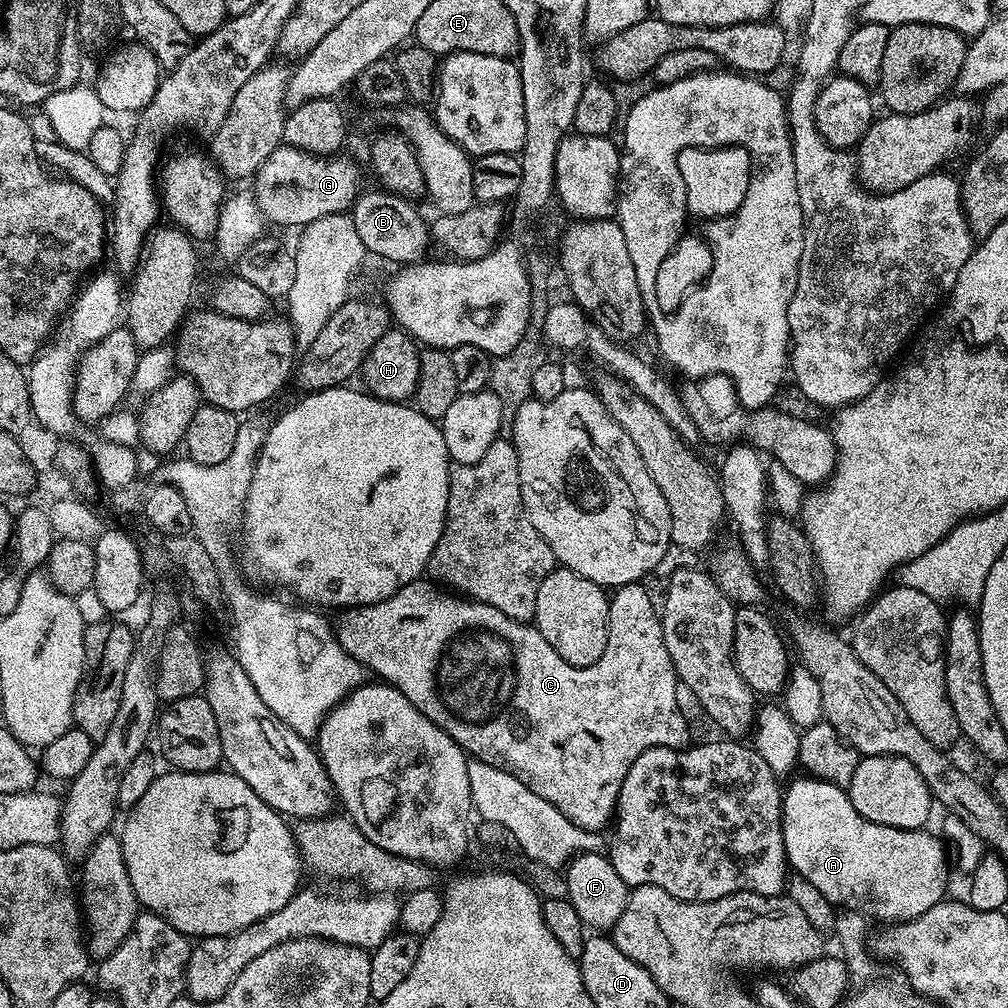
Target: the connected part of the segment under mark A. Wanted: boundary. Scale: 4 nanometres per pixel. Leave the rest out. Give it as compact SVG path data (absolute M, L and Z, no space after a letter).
M815 776L801 777L783 789L780 814L784 824L784 853L793 873L806 878L837 909L859 912L865 918L873 916L876 920L885 920L883 923L888 926L918 918L926 914L930 906L945 899L950 860L944 857L946 844L939 835L931 836L928 830L891 828L870 822L854 810L845 789Z

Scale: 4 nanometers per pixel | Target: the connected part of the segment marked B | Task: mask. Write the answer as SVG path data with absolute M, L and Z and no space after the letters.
M363 191L350 208L354 228L367 253L376 254L398 266L419 263L431 245L429 223L426 220L424 222L423 216L411 201L404 200L391 192L375 191Z

